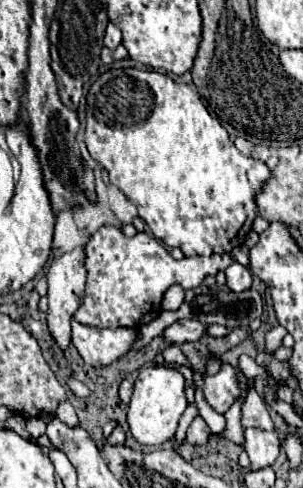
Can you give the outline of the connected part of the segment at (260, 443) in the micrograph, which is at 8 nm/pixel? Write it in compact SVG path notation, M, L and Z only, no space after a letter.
M244 429L244 451L250 457L252 471L272 465L280 453L278 433L262 429Z

